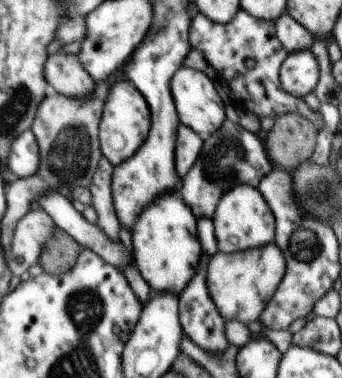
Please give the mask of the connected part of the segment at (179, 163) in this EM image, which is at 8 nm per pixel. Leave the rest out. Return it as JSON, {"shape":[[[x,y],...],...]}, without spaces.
{"shape":[[[180,123],[175,146],[176,172],[180,179],[182,179],[197,161],[203,144],[204,140],[202,140],[193,129]]]}

